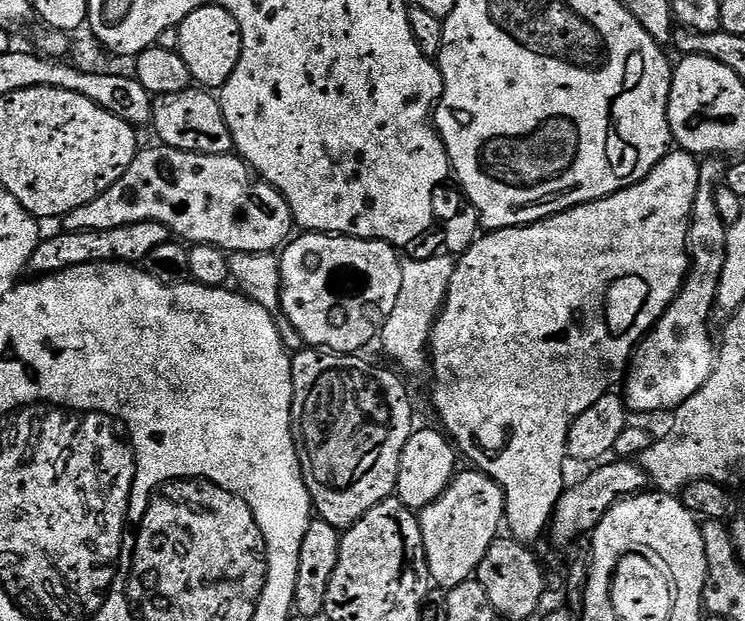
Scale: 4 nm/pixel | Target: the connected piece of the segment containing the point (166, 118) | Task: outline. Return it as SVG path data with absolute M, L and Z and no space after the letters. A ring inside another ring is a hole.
M193 86L186 90L178 90L178 94L162 94L152 101L151 127L156 128L156 136L161 145L174 150L186 150L190 154L218 154L229 155L233 151L230 126L226 126L226 118L220 109L219 99L211 91L199 86Z

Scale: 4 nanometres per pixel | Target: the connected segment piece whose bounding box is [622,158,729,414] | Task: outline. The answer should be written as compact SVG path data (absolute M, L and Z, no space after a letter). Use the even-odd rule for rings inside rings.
M723 159L700 160L698 194L694 198L694 210L688 223L688 276L680 287L680 293L661 314L656 327L636 345L623 373L622 399L629 413L671 413L680 408L690 394L698 394L698 390L702 390L716 364L714 340L712 344L712 336L708 333L708 319L712 316L712 307L717 307L716 295L722 278L722 266L726 266L729 225L722 222L716 201L716 192L722 187L725 171Z

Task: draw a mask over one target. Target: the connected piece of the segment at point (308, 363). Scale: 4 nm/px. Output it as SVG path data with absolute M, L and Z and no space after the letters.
M301 350L292 356L292 433L296 443L298 462L302 466L302 478L306 482L306 490L312 499L315 515L319 519L330 522L330 526L341 530L347 530L357 524L365 514L374 510L374 506L378 506L395 493L402 450L414 431L412 400L408 397L403 382L390 369L379 368L368 360L359 360L360 358L356 354L321 354L316 350Z

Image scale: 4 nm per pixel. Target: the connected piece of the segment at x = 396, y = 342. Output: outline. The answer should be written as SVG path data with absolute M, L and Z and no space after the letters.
M443 255L422 260L405 259L402 262L402 283L401 289L398 290L398 299L390 310L389 318L380 328L379 344L381 343L385 352L412 376L427 373L426 349L431 339L432 328L443 308L450 278L453 277L455 259L449 255Z

